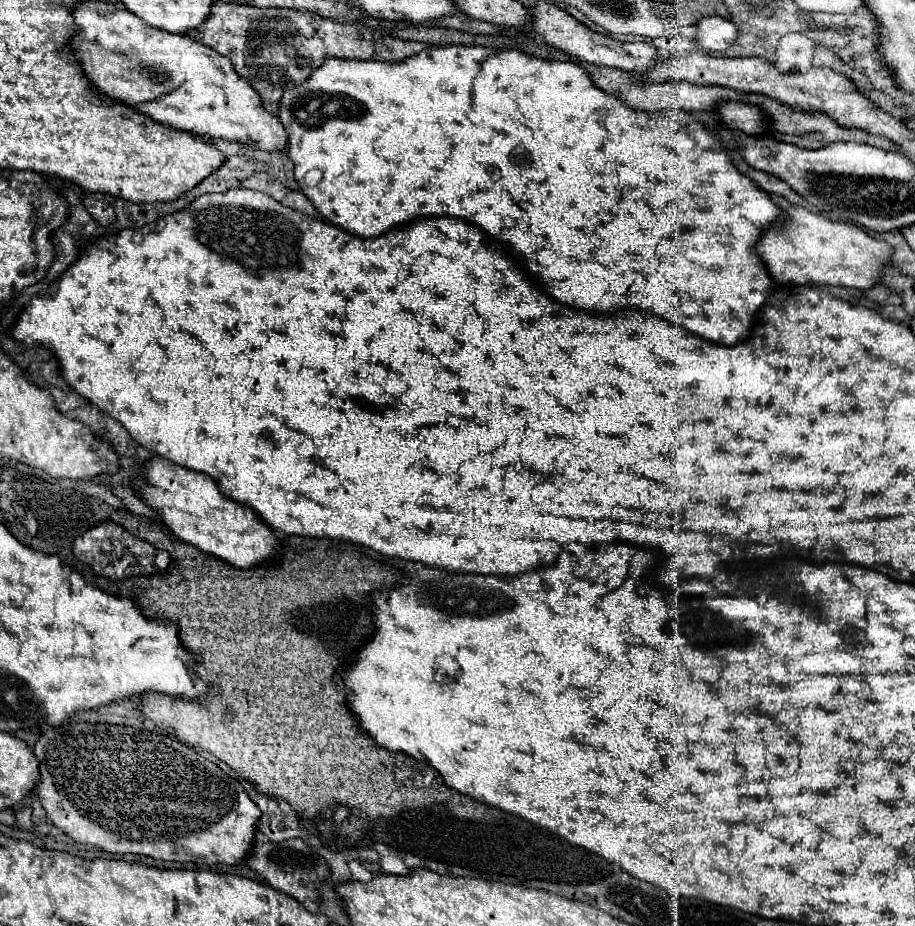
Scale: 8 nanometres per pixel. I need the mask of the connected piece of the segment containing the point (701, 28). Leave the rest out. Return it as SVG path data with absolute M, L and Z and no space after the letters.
M722 16L702 18L696 26L696 42L706 52L726 52L738 40L738 26Z

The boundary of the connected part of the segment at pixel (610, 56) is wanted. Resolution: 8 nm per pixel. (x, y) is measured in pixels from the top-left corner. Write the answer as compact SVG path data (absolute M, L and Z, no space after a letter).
M536 2L532 6L532 28L542 36L542 40L554 48L560 48L584 62L590 64L598 64L598 66L608 66L608 68L616 68L616 70L624 70L624 72L646 72L650 66L656 64L656 60L660 60L660 56L654 52L654 46L650 44L642 44L642 42L620 42L614 40L610 36L604 36L600 32L590 30L588 26L580 24L578 20L574 20L568 12L564 12L562 8L558 8L556 4L550 2Z

